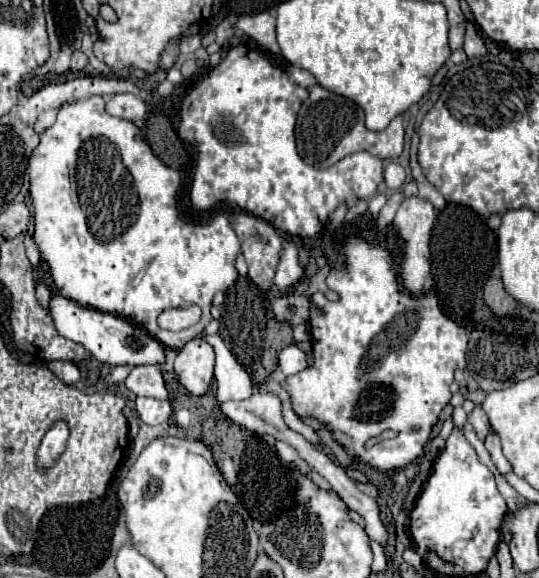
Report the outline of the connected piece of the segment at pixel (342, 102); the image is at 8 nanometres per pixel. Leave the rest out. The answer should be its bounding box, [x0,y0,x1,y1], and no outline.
[294,85,404,169]

